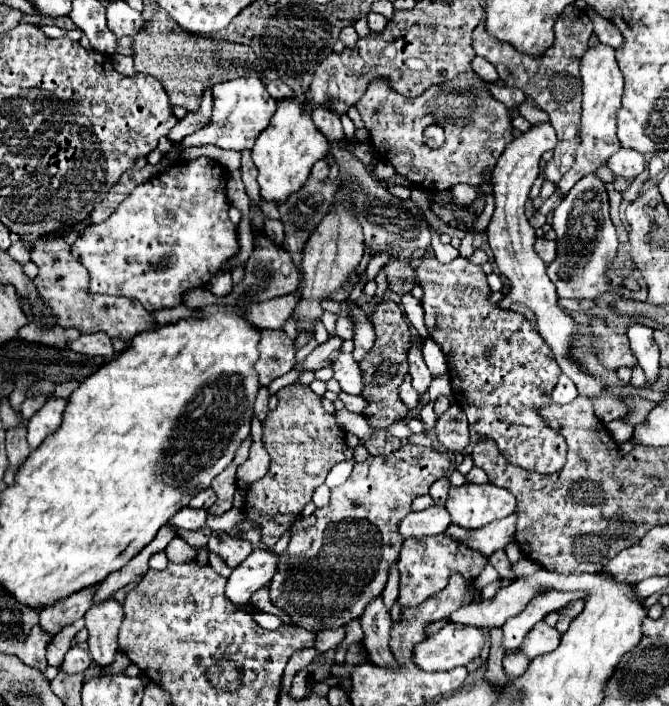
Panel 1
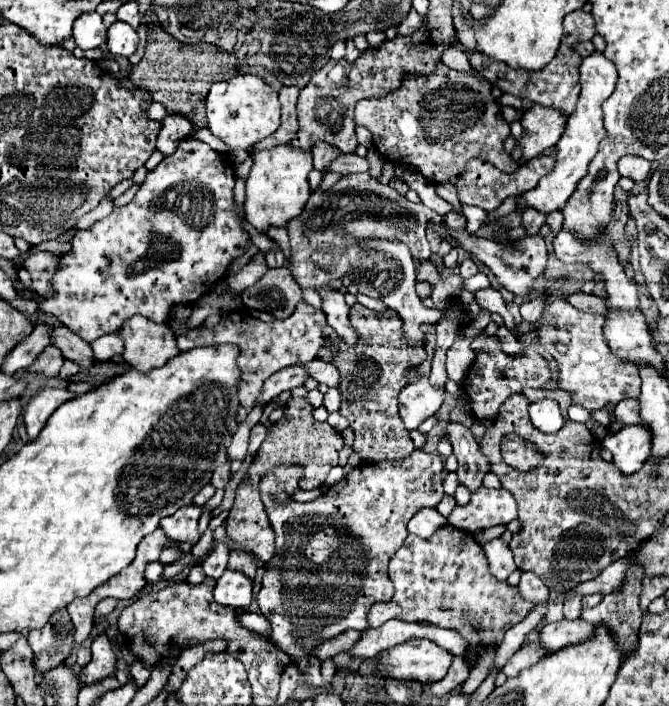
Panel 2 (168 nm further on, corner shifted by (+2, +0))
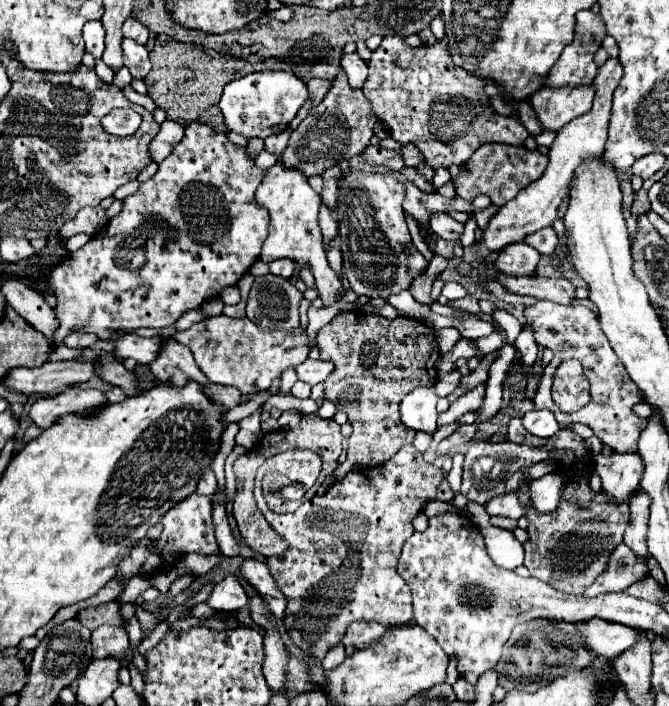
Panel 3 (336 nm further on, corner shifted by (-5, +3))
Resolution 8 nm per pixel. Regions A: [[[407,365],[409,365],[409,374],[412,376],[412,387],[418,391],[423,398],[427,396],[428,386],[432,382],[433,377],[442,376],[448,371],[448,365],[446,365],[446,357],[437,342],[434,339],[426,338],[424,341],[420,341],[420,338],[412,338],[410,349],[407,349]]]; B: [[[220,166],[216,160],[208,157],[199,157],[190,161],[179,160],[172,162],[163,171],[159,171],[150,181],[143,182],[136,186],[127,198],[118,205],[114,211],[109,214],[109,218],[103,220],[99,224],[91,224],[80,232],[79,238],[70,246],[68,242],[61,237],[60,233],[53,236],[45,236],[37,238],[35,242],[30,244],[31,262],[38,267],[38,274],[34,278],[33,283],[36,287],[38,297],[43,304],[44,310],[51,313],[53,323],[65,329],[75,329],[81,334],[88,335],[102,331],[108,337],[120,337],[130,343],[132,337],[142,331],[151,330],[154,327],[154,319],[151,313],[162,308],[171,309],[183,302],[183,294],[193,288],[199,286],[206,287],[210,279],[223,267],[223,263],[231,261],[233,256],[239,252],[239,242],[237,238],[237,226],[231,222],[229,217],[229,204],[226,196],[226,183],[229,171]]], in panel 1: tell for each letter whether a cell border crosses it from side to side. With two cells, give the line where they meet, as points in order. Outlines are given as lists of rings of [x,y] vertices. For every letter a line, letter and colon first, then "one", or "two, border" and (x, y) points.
A: two, border (422, 342), (420, 347), (421, 354), (432, 377)
B: two, border (71, 246), (70, 253), (89, 274), (88, 288), (91, 292), (134, 297), (150, 313)

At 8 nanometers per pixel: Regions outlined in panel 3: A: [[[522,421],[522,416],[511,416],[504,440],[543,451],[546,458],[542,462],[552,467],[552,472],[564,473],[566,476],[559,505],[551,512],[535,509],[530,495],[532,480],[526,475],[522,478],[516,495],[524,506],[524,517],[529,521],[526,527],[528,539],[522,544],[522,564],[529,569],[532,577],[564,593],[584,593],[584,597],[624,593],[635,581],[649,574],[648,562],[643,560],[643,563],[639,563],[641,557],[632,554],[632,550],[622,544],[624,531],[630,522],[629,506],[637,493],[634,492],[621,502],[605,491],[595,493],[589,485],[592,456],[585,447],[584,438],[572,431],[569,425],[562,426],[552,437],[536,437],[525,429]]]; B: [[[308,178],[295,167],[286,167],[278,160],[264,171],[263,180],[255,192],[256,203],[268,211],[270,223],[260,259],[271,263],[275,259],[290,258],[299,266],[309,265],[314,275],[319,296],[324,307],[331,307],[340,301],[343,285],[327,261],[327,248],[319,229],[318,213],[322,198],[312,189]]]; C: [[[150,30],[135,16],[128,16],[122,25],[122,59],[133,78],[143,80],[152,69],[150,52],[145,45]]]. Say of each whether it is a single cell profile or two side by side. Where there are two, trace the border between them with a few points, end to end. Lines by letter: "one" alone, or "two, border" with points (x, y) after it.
A: two, border (621, 544), (610, 553), (604, 570), (584, 593)
B: one
C: two, border (123, 37), (129, 36), (144, 45)

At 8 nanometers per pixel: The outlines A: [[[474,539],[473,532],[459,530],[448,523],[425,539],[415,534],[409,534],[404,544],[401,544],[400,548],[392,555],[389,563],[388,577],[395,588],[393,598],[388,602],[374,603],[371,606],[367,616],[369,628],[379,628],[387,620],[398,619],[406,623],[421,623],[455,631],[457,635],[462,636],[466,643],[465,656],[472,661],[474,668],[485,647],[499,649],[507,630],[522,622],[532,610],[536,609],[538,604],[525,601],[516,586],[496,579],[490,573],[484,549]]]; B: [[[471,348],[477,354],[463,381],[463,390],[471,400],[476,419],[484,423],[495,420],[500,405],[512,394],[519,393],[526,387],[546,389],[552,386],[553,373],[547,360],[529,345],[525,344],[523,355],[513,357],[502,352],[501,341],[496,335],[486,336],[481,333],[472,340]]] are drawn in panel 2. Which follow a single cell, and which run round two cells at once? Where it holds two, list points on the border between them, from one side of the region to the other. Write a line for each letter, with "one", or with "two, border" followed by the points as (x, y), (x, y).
A: one
B: one

